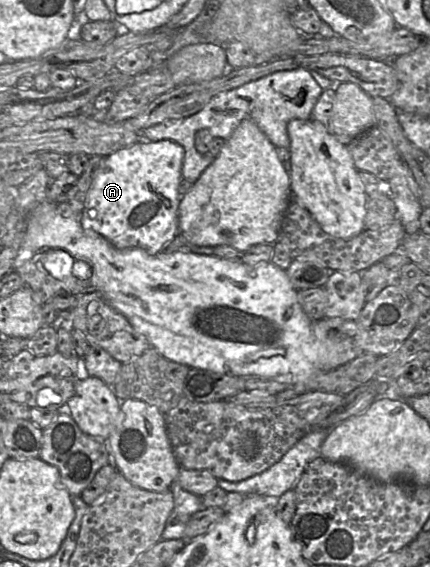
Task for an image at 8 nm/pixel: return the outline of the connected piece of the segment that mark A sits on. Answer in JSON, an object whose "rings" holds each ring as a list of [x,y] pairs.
{"rings":[[[144,138],[105,157],[80,215],[82,228],[97,233],[117,249],[141,248],[151,255],[162,252],[179,232],[178,185],[183,158],[180,144]]]}

